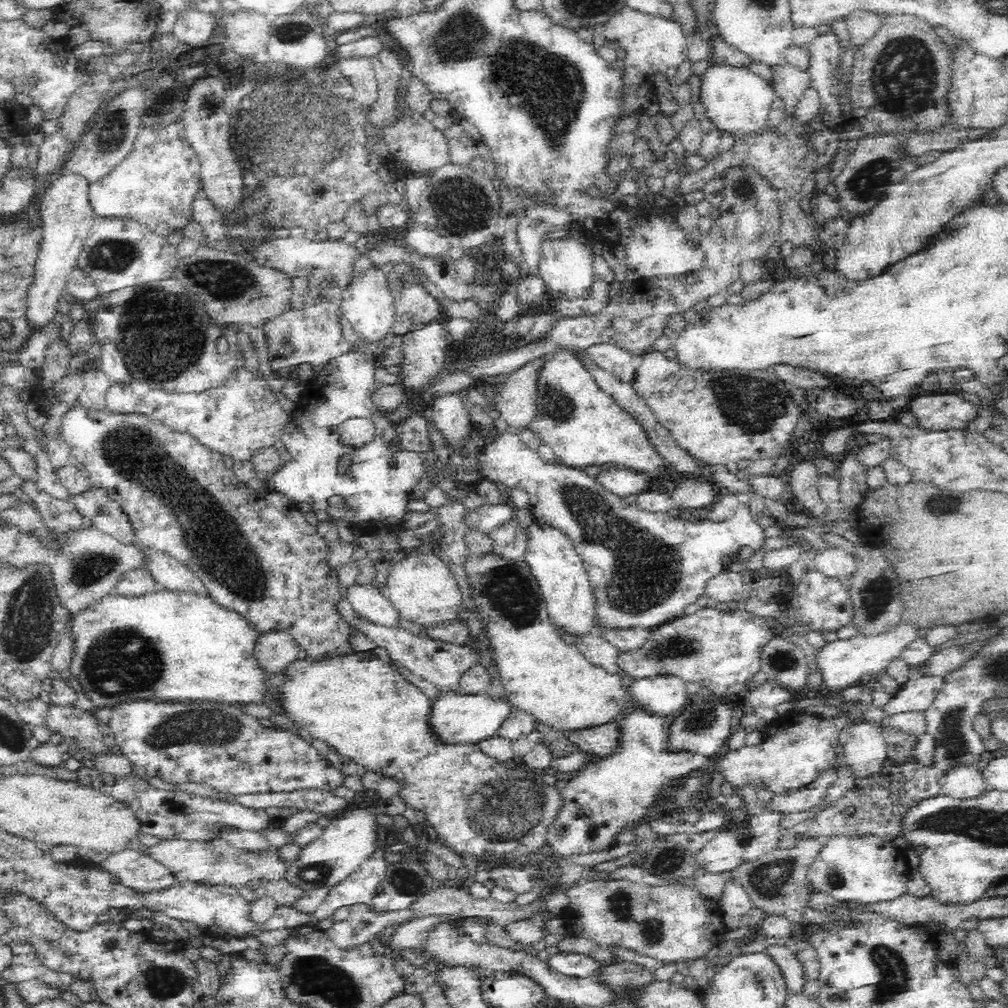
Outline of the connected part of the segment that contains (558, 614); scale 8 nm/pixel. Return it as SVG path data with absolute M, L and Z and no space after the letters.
M534 518L524 531L527 543L523 561L527 562L538 581L552 624L572 635L592 632L596 620L594 595L586 567L576 551L574 541L566 531L562 531L562 527Z

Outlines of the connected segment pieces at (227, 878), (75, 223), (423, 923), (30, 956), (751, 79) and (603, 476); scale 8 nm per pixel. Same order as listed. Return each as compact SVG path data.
M162 839L146 848L146 854L160 862L176 875L176 880L197 882L198 884L230 884L236 888L246 886L249 881L269 881L282 878L289 863L280 860L276 849L268 854L254 856L234 848L226 839L210 841Z
M60 174L51 179L40 204L43 242L35 262L35 276L28 290L27 318L32 330L54 320L61 296L65 295L70 271L76 266L79 254L90 237L95 217L91 206L90 182L80 174Z
M426 916L426 918L416 918L416 920L409 920L404 922L398 928L398 931L390 936L389 948L416 948L424 941L424 936L428 934L430 928L434 928L436 923L450 919L446 916Z
M12 940L9 942L14 951L14 958L2 973L3 980L14 985L26 980L40 980L52 988L64 990L76 980L71 974L56 972L44 966L29 944L16 943Z
M732 65L712 66L700 75L700 81L701 104L705 108L705 116L712 122L712 127L733 134L739 139L746 136L760 136L765 131L770 106L772 106L775 97L771 82L762 79L759 75L750 71L749 68Z
M601 466L600 472L595 478L616 496L624 497L630 496L630 494L639 495L646 490L647 475L642 476L642 474L632 469L622 468L618 470L608 468L608 466Z

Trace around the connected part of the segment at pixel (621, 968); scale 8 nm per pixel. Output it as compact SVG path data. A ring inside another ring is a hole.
M622 962L622 964L610 964L602 966L598 972L598 981L606 981L612 991L625 991L634 987L654 981L654 973L636 962Z

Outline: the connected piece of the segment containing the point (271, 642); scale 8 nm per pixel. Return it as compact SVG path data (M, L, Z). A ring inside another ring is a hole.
M287 631L259 634L258 640L257 658L267 672L283 673L299 660L298 652L301 648Z

